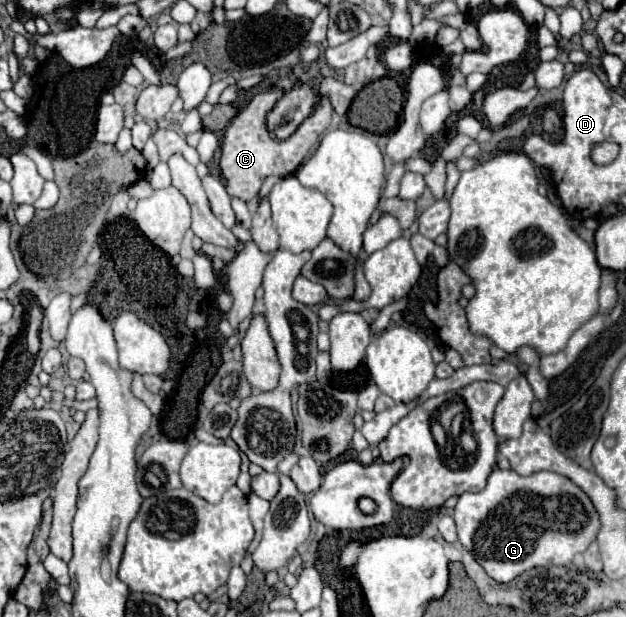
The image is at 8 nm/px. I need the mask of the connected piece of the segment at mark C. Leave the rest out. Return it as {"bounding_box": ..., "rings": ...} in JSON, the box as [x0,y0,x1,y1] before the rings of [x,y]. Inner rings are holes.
{"bounding_box":[220,86,332,202],"rings":[[[274,86],[272,90],[258,92],[252,102],[226,126],[224,140],[222,140],[222,158],[220,158],[220,170],[226,180],[226,190],[230,196],[236,196],[244,202],[258,198],[258,192],[262,188],[262,182],[266,176],[290,176],[298,170],[310,148],[318,142],[318,138],[324,134],[324,130],[330,126],[332,108],[326,98],[320,100],[320,104],[314,108],[312,116],[304,120],[298,130],[286,138],[276,140],[266,130],[266,114],[274,108],[278,98],[282,96],[282,88]]]}

